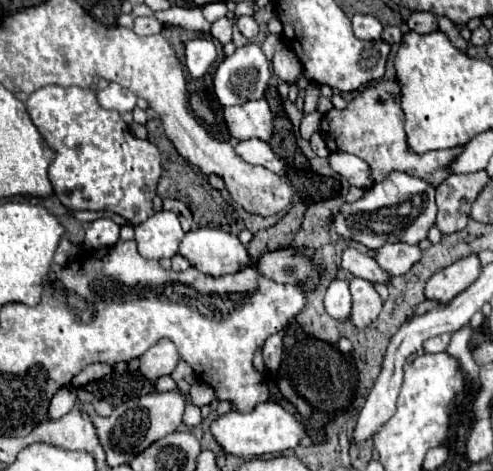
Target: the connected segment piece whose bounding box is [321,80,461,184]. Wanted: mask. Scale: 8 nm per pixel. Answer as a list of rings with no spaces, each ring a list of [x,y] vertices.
[[[381,80],[359,92],[345,110],[329,110],[321,120],[321,136],[331,152],[347,152],[365,160],[371,168],[371,182],[381,182],[387,174],[399,170],[409,176],[423,178],[431,184],[441,184],[451,172],[447,164],[461,152],[461,146],[439,150],[433,154],[413,154],[407,148],[403,132],[403,110],[399,106],[399,84],[395,80]]]

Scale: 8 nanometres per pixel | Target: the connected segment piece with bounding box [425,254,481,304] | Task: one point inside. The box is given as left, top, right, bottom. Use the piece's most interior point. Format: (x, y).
(443, 286)

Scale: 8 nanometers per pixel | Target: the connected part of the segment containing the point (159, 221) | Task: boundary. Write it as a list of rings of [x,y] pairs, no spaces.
[[[155,212],[147,222],[135,226],[139,254],[149,260],[173,258],[185,232],[173,212]]]

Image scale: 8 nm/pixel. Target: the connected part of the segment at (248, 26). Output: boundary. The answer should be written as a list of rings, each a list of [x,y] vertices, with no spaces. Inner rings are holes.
[[[251,16],[239,18],[239,20],[237,20],[237,28],[239,28],[239,32],[241,32],[245,38],[255,38],[257,32],[259,32],[259,26],[257,26],[257,22],[255,22]]]

